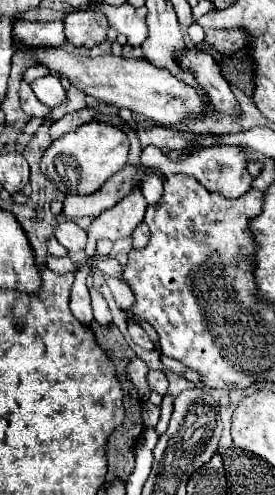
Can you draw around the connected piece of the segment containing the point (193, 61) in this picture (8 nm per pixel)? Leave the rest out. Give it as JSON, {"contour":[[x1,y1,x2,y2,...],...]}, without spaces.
{"contour":[[185,47,179,53,177,61,179,61,179,67,183,71,193,73,197,85,205,91,205,95,209,97,211,105,217,111,225,111,229,115,239,113,239,105,237,105,237,101,229,89,229,83,223,79,215,59,205,49]]}

